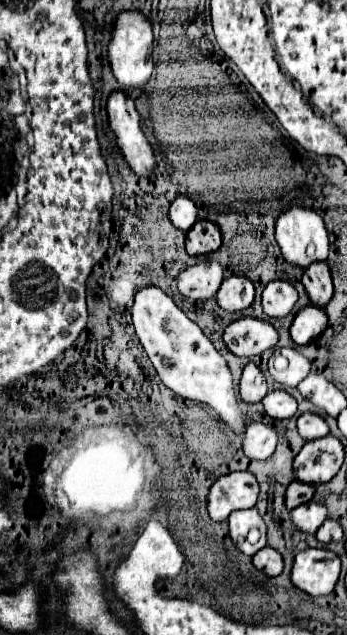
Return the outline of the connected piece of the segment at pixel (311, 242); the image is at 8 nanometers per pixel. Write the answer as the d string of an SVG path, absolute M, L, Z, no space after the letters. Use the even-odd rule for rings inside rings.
M289 206L275 222L275 240L287 262L307 268L315 260L327 260L329 238L323 218L305 206Z

